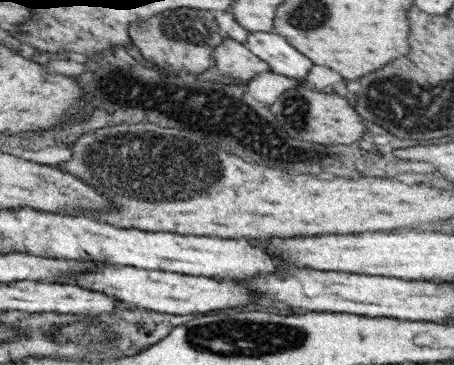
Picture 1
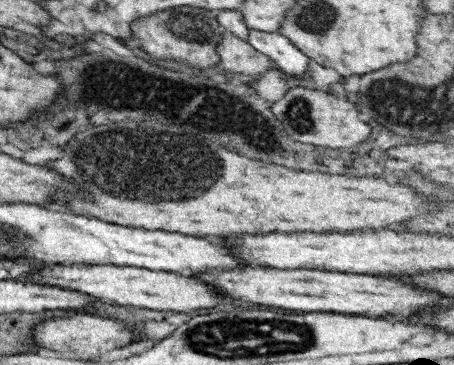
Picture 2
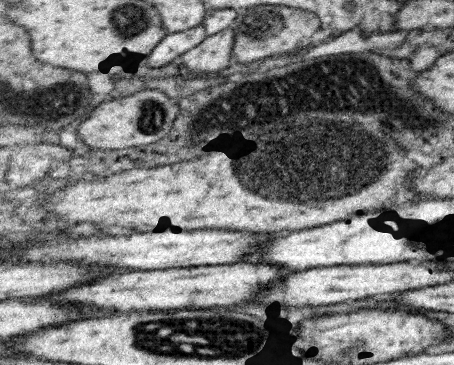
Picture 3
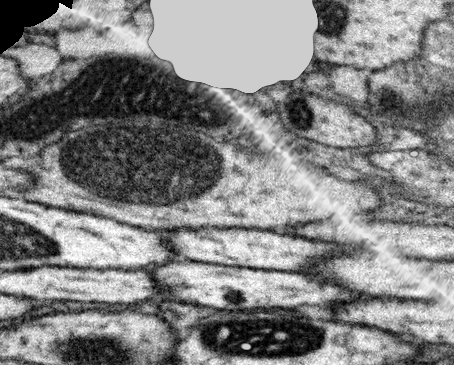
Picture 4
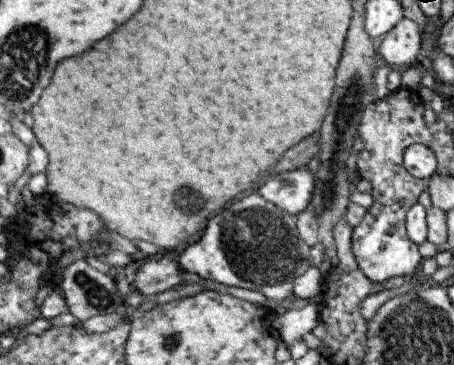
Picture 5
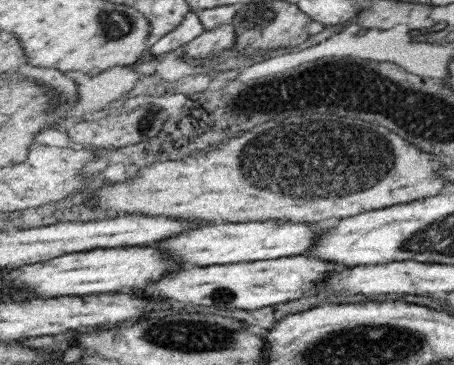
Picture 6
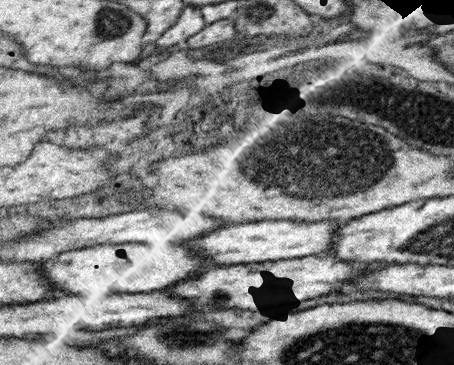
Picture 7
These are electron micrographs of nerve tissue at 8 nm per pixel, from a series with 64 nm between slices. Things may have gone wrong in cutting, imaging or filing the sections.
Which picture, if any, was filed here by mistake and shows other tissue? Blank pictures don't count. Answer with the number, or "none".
5

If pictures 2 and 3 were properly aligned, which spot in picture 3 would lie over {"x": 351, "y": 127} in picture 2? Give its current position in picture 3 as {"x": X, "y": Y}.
{"x": 102, "y": 127}

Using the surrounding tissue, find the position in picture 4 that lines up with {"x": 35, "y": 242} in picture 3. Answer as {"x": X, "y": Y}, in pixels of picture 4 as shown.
{"x": 415, "y": 236}

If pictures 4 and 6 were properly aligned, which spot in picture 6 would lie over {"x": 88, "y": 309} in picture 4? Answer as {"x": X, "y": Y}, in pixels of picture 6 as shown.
{"x": 368, "y": 304}

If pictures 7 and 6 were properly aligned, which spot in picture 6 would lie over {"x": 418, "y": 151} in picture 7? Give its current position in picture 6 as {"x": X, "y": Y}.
{"x": 421, "y": 149}

